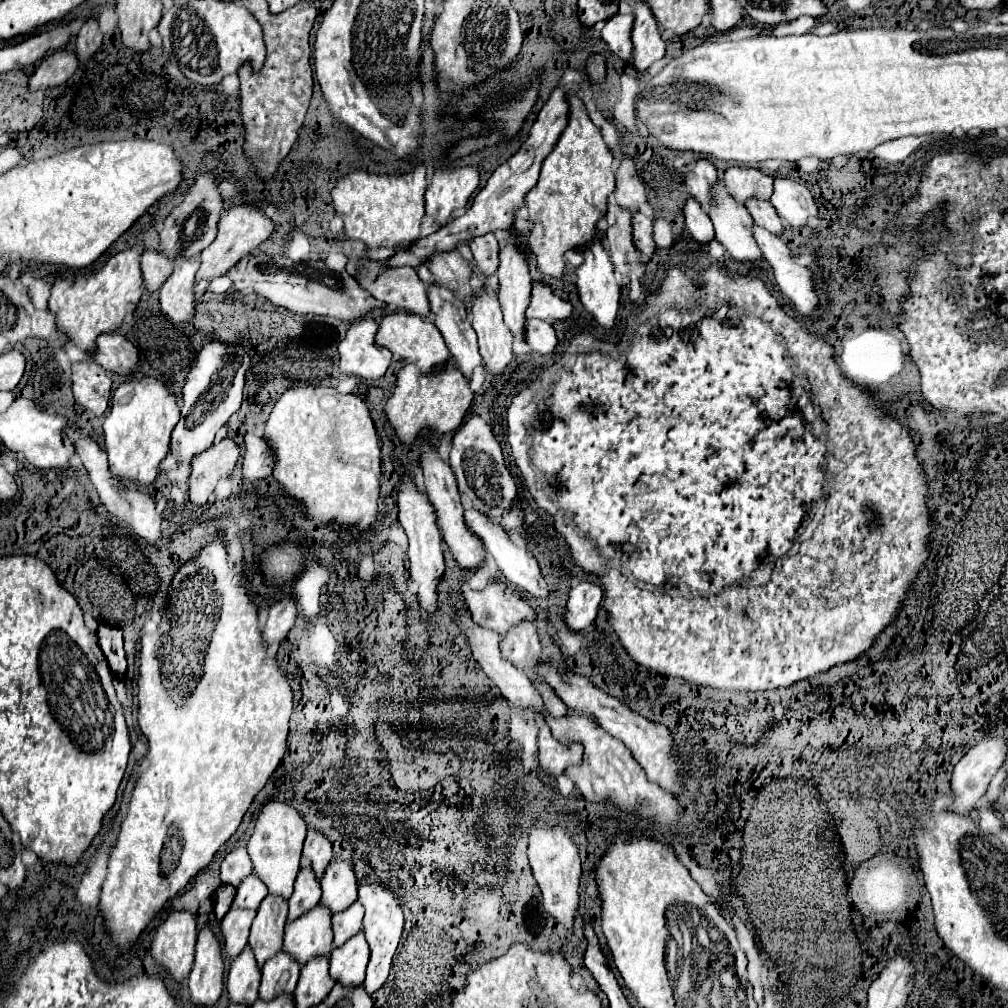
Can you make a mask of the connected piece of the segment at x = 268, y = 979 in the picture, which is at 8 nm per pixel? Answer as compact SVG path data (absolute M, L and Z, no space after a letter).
M279 950L269 962L263 964L263 976L259 986L259 998L273 1000L279 994L293 994L297 978L299 978L299 964L293 962L289 954Z

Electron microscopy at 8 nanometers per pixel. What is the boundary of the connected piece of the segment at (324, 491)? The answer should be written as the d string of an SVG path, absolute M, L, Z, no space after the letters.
M289 388L265 422L265 438L255 430L245 434L243 476L249 482L259 482L273 470L275 480L305 506L311 518L323 524L349 526L355 532L375 522L381 450L369 408L359 396L339 394L335 388Z

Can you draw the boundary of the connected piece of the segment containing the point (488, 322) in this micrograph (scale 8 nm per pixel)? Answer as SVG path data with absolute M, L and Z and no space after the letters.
M483 286L483 290L475 296L471 324L479 336L479 350L483 356L485 370L491 374L503 372L513 358L511 356L513 334L503 322L497 290Z

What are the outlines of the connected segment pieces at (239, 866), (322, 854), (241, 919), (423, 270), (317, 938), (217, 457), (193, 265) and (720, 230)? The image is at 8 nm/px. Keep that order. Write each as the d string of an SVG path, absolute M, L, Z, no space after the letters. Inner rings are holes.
M235 848L231 850L225 860L221 862L221 882L223 884L231 884L231 886L239 886L239 882L249 876L253 872L251 868L251 860L245 848Z
M313 828L307 830L303 858L313 864L313 870L317 874L317 878L321 878L325 868L327 868L327 864L333 858L333 846L331 846L331 842L327 840L327 836L323 832L313 830Z
M231 908L225 918L221 920L221 930L225 938L225 952L229 958L235 958L241 954L241 950L247 946L249 928L255 918L257 910L243 910L243 908Z
M433 252L421 268L417 268L419 278L425 284L441 284L455 294L469 296L473 288L469 286L469 276L473 274L473 266L457 252Z
M317 904L313 910L305 912L299 920L285 926L283 950L289 952L299 964L309 962L315 956L327 954L333 948L331 912Z
M225 438L215 442L205 452L197 454L191 460L191 476L189 476L189 500L197 506L205 504L213 494L215 484L221 476L229 476L239 458L239 446ZM207 460L207 462L199 462Z
M183 258L175 260L173 274L165 280L165 284L159 290L159 302L161 310L171 318L171 322L187 322L193 316L195 310L195 274L199 268L199 258Z
M721 174L717 178L717 188L713 188L713 204L709 204L707 214L713 220L715 238L735 260L747 262L761 258L761 250L751 234L753 218L745 206L739 206L733 196L729 196Z

